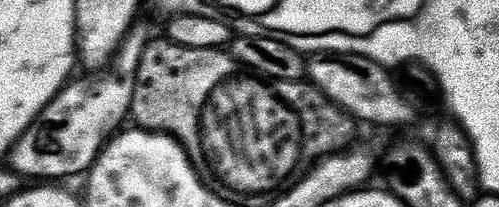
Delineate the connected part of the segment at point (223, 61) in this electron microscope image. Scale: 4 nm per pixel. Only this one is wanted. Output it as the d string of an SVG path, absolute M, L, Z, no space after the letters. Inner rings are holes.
M169 38L151 39L140 58L138 73L134 79L134 101L130 107L132 120L143 132L160 132L183 144L184 136L194 132L194 104L198 106L208 88L216 84L220 76L230 70L234 61L229 51L209 48L192 50L188 46L174 44Z

